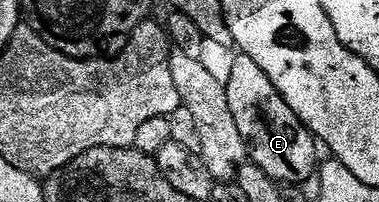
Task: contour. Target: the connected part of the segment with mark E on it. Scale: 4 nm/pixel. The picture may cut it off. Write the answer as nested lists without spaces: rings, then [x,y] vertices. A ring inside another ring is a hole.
[[[236,54],[233,73],[225,86],[229,97],[229,113],[233,113],[233,121],[237,121],[237,133],[241,133],[245,141],[250,162],[265,169],[265,173],[269,173],[269,177],[280,185],[299,185],[304,182],[302,179],[310,175],[312,178],[320,162],[317,140],[299,120],[297,113],[289,109],[273,81],[265,77],[265,69],[261,69],[253,57]]]

